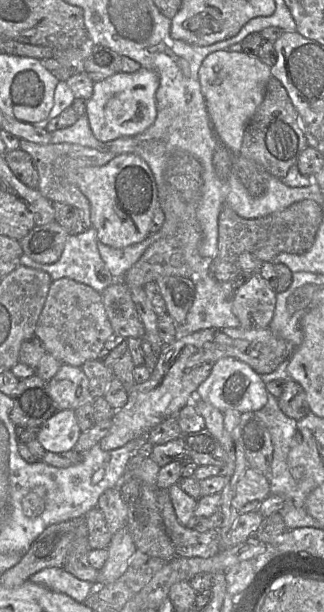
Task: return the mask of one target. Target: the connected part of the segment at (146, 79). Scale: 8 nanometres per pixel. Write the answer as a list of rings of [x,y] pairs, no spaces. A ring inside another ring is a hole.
[[[143,67],[134,73],[117,72],[94,82],[93,94],[86,101],[85,115],[95,138],[107,142],[137,135],[149,128],[157,117],[155,94],[159,82],[159,76],[155,71]]]

